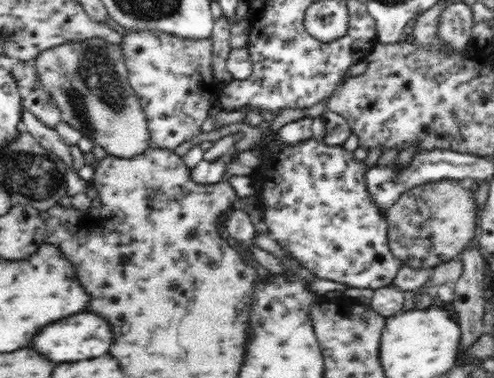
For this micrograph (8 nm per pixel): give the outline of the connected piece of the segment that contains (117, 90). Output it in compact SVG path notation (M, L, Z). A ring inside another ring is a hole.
M92 36L89 39L67 41L46 48L39 52L34 60L38 85L59 105L63 122L71 124L83 135L92 137L97 145L117 158L133 158L148 149L150 132L147 128L147 119L129 84L126 60L120 45Z

